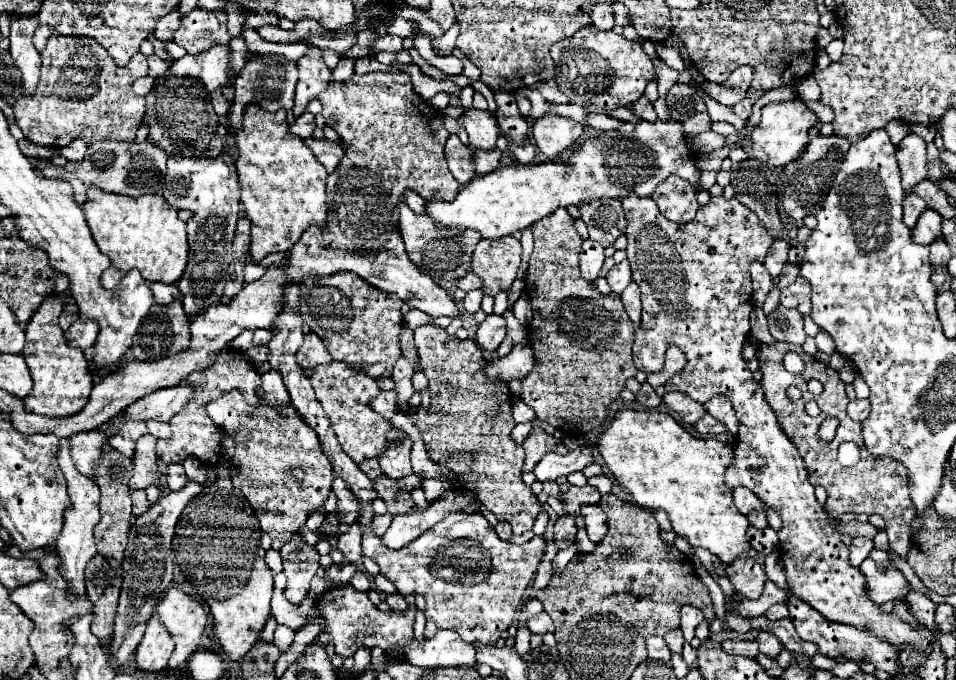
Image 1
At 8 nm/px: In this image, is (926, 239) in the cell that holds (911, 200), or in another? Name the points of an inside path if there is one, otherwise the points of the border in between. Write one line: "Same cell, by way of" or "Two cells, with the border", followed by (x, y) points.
Two cells, with the border (912, 229), (916, 227), (916, 223), (918, 223), (920, 215), (923, 214), (923, 212), (929, 208)

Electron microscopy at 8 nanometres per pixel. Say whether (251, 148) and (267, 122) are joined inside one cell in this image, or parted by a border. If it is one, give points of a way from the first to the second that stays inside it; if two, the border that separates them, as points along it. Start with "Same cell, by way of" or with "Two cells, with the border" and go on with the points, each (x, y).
Same cell, by way of (248, 145), (259, 136)

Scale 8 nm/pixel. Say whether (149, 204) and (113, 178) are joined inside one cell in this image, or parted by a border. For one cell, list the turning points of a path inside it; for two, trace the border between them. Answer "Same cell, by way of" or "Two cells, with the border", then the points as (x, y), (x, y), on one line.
Two cells, with the border (82, 206), (85, 203), (88, 189), (93, 186), (101, 187), (101, 190), (108, 193), (117, 193), (130, 197), (161, 194)

